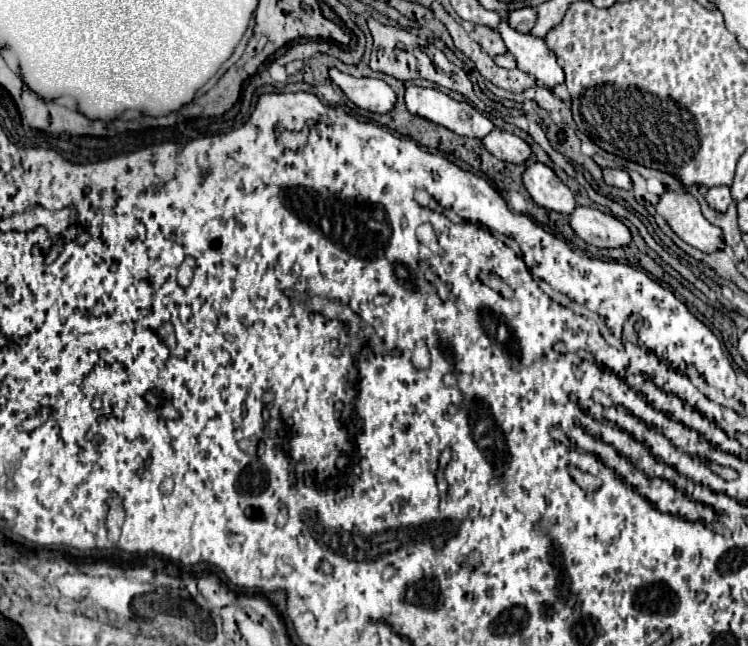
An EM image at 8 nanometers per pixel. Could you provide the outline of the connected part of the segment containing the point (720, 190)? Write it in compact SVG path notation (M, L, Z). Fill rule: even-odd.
M714 186L706 192L706 202L716 210L716 212L724 212L730 204L732 204L732 196L730 196L730 188L728 186Z

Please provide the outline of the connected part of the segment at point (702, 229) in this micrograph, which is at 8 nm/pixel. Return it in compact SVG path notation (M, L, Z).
M666 190L656 204L656 212L670 224L670 228L688 244L702 252L714 252L724 246L722 230L710 224L690 192Z

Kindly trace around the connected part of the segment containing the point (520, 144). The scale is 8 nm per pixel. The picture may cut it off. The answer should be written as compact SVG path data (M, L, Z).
M494 130L490 132L490 136L486 136L484 146L500 160L504 162L512 162L512 164L522 164L532 156L532 148L516 134L510 132L502 132L502 130Z

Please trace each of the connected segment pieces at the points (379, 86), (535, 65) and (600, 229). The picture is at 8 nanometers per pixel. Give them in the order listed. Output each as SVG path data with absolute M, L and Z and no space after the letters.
M330 68L330 78L336 82L342 92L358 106L368 112L376 114L386 114L394 110L396 104L396 94L394 90L378 78L354 78L350 74L344 74L336 68Z
M508 12L502 14L498 32L500 32L508 52L514 54L518 68L532 74L540 84L544 84L548 88L564 82L564 72L558 66L554 52L546 46L544 38L538 38L532 34L520 34L518 30L510 28Z
M578 206L570 214L570 226L576 236L596 248L620 248L632 242L632 232L624 222L596 208Z

